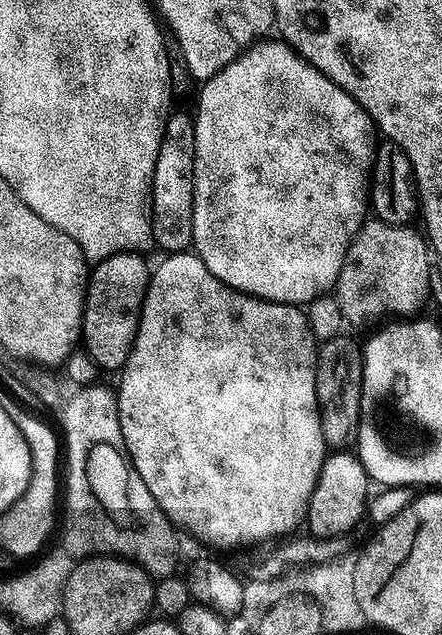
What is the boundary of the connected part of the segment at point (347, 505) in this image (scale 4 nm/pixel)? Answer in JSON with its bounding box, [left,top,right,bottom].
[304,450,372,539]

